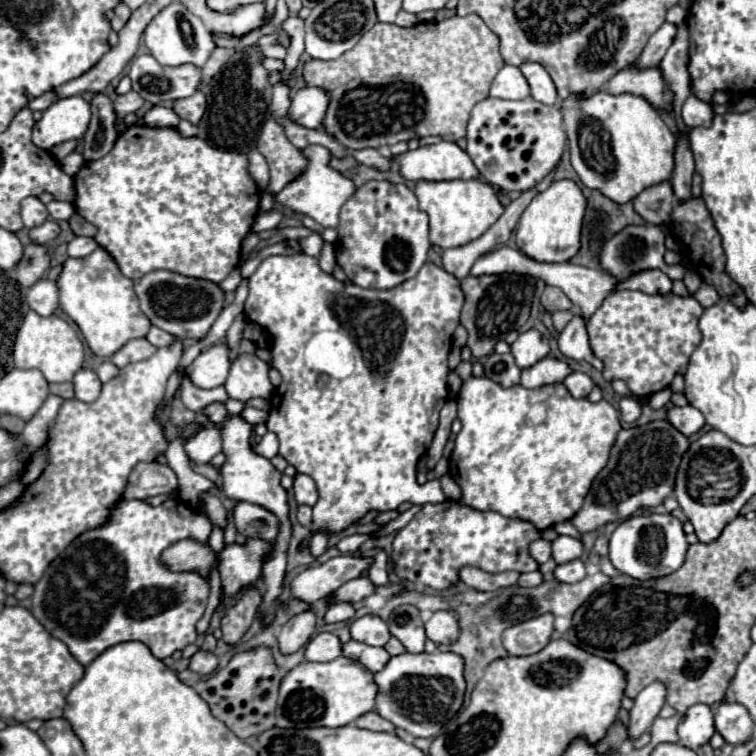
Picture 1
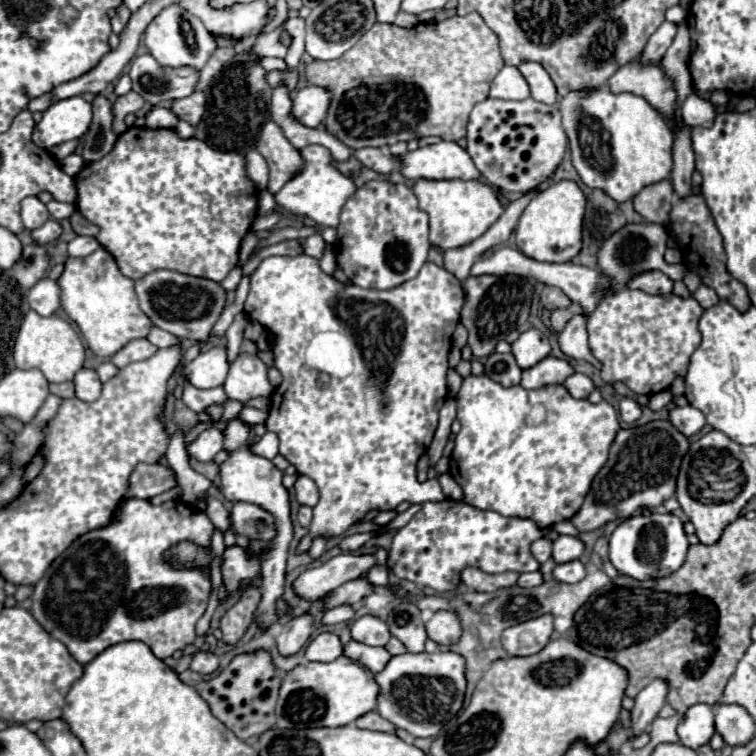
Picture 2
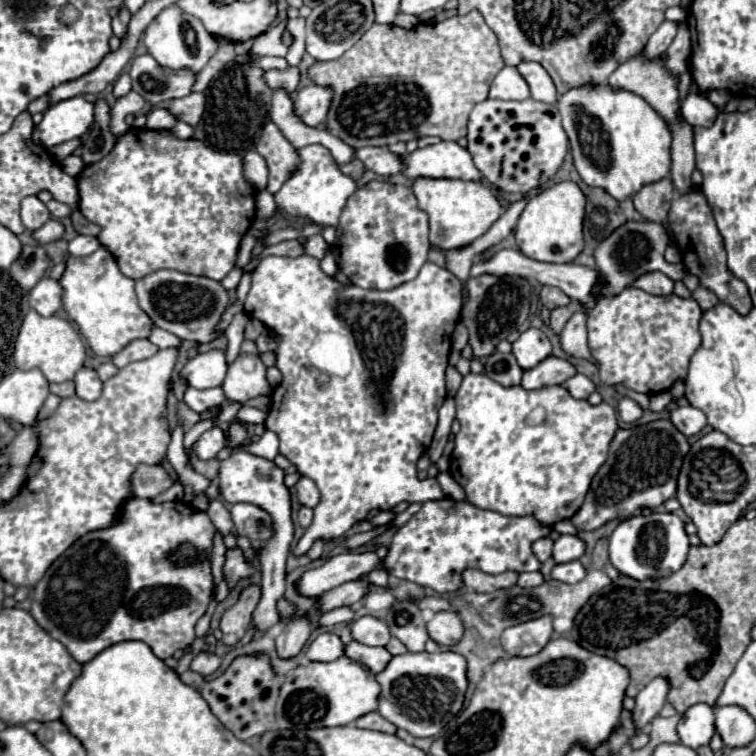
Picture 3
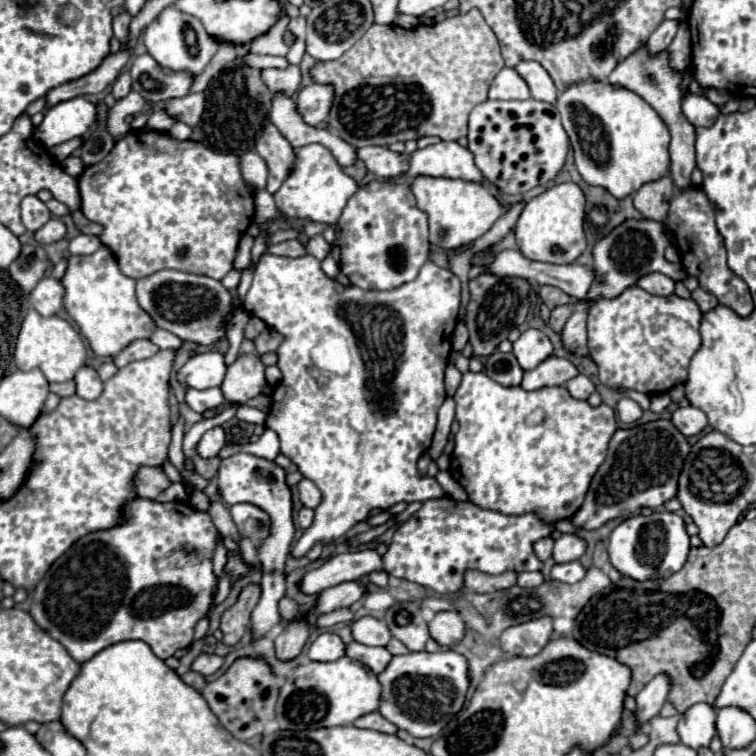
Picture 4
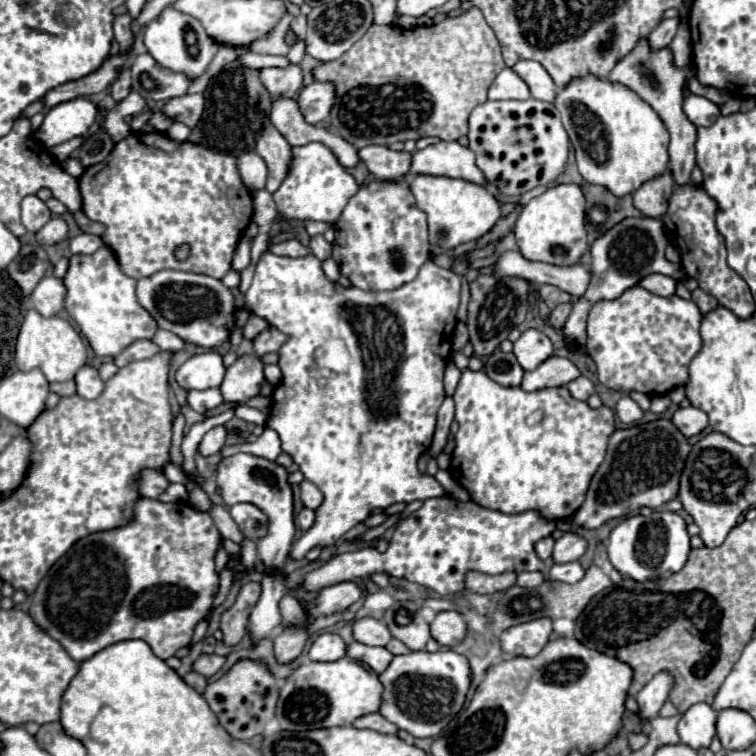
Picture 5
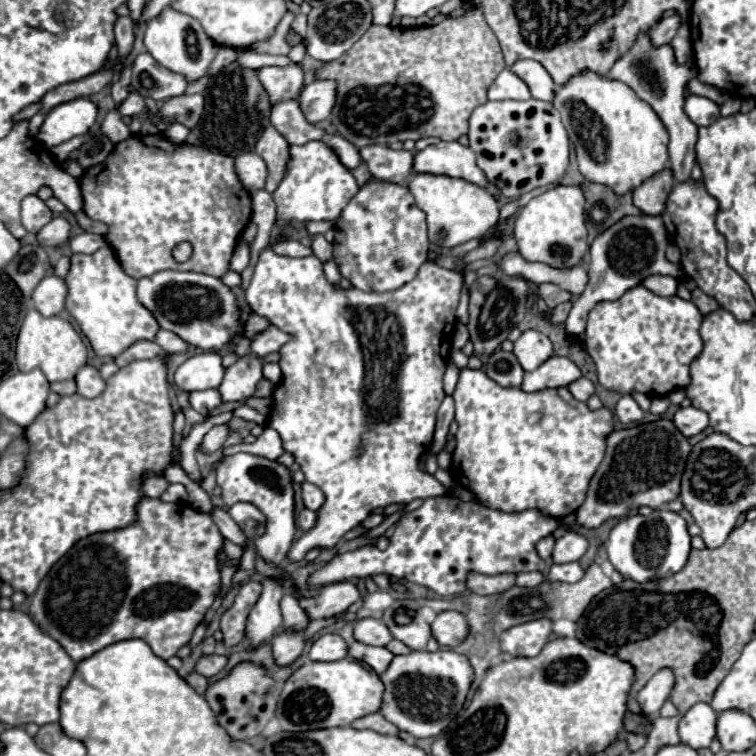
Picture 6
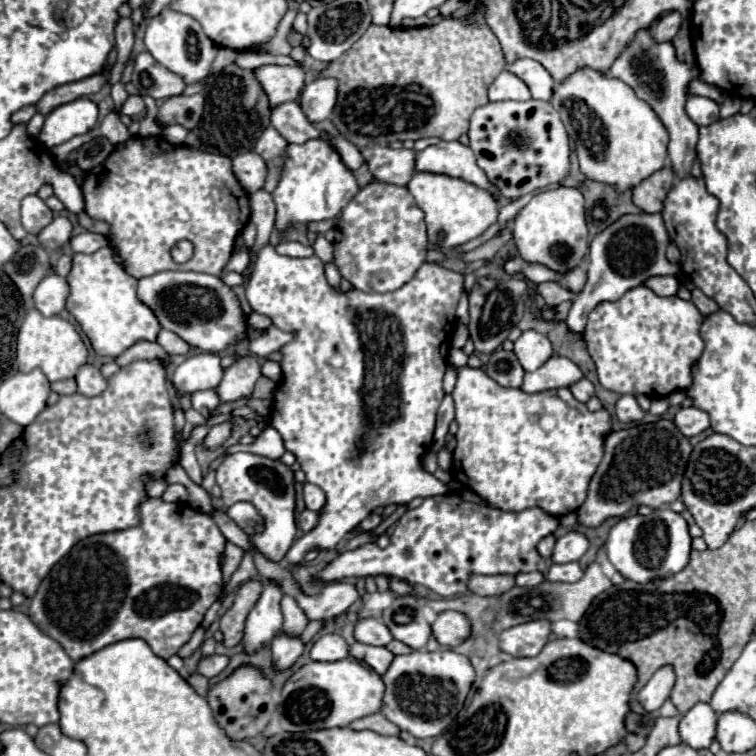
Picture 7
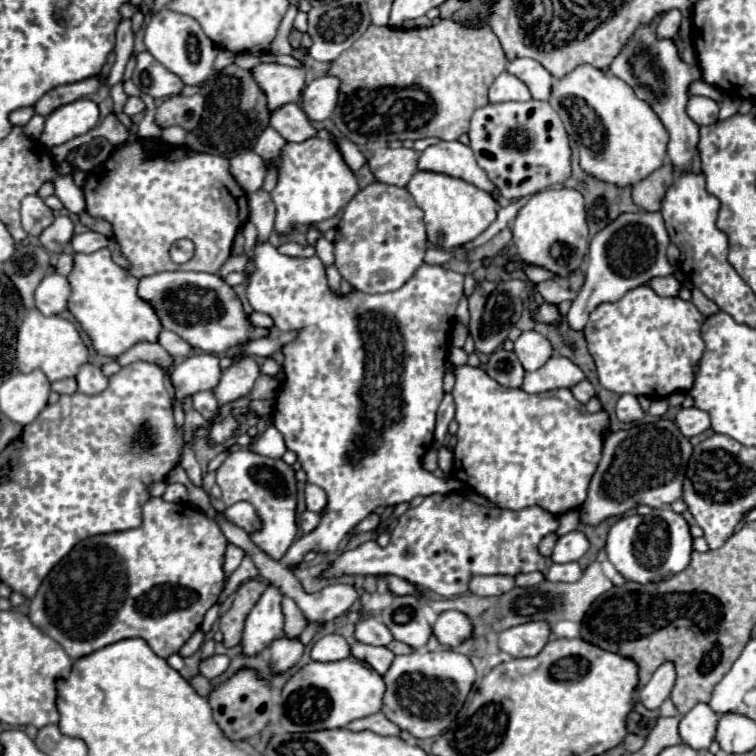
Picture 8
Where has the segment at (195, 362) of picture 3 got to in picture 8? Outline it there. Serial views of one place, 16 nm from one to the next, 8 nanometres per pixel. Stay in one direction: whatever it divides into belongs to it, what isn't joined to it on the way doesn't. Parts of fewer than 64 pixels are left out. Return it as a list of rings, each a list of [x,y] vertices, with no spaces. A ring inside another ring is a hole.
[[[192,354],[182,364],[174,368],[170,374],[174,386],[174,420],[178,426],[184,424],[184,410],[182,404],[186,398],[194,396],[196,392],[206,392],[216,388],[220,382],[222,370],[218,366],[218,356],[214,354]]]

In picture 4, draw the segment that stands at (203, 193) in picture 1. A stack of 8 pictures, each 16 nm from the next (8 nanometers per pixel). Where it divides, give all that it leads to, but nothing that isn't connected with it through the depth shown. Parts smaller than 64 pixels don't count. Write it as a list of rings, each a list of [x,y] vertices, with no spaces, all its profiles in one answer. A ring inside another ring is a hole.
[[[130,132],[116,142],[114,150],[100,164],[84,168],[78,188],[84,216],[104,226],[102,244],[114,252],[120,270],[136,280],[164,268],[222,280],[232,270],[238,242],[254,218],[252,190],[248,188],[246,192],[234,154],[214,152],[190,140],[172,140],[166,132]],[[182,248],[188,248],[186,258],[178,258]]]

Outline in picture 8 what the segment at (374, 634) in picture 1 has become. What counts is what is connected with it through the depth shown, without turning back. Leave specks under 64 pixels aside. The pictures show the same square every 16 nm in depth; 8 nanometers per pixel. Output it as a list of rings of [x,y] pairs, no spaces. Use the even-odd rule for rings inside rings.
[[[370,616],[356,624],[356,640],[362,644],[372,644],[372,646],[388,646],[394,640],[394,636],[384,626],[384,622]]]

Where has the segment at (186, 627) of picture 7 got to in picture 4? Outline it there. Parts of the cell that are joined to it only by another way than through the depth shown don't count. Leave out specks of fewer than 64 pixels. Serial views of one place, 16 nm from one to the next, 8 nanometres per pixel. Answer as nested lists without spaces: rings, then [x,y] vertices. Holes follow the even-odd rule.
[[[138,498],[132,502],[130,518],[122,526],[92,532],[80,538],[70,552],[60,556],[50,566],[46,576],[32,592],[30,616],[80,664],[90,660],[102,648],[122,640],[144,640],[158,658],[166,660],[174,656],[176,650],[192,644],[194,626],[206,616],[214,600],[218,580],[214,576],[212,554],[216,542],[218,532],[206,512],[194,510],[186,502],[162,504],[156,500]],[[82,588],[96,588],[96,592],[78,598]]]

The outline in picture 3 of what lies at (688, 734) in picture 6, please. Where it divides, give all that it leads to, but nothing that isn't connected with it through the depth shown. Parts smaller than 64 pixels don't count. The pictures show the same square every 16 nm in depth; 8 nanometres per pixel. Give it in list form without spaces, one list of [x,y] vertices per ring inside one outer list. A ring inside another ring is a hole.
[[[694,704],[684,712],[682,720],[678,722],[680,742],[694,750],[700,746],[708,746],[714,734],[714,710],[708,704]]]

